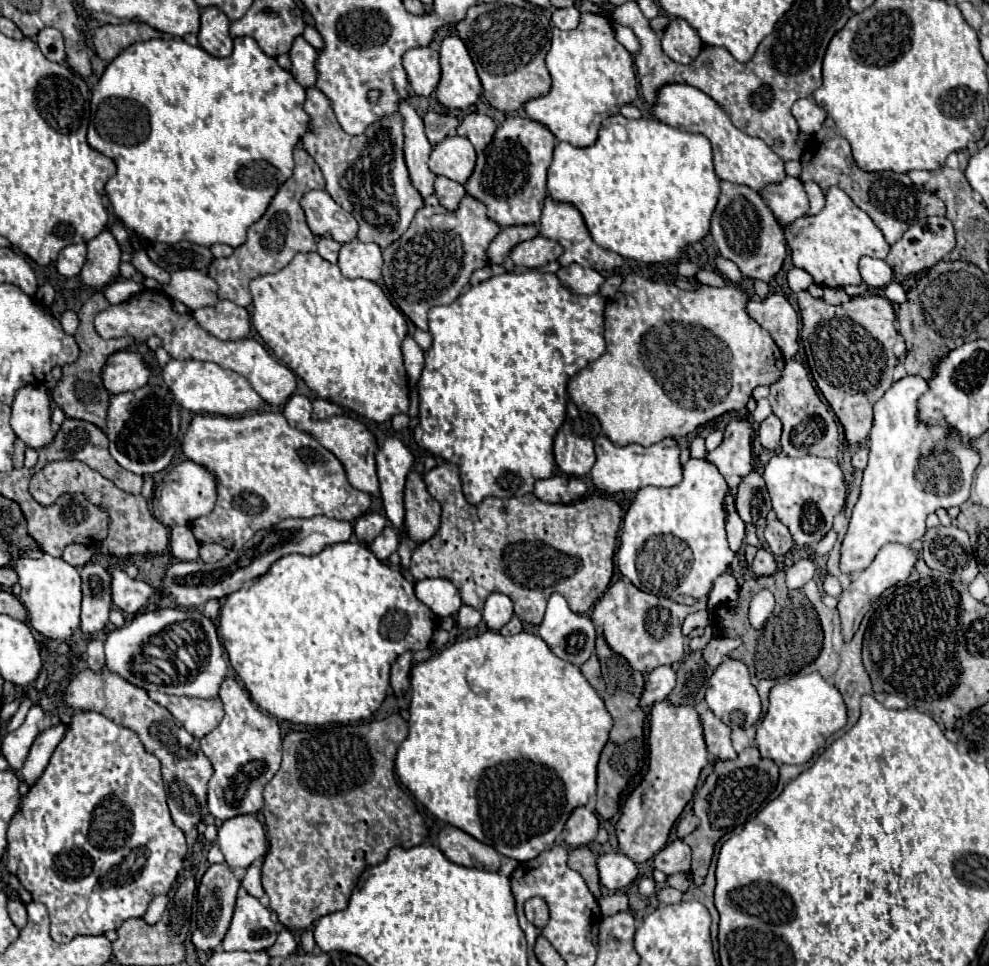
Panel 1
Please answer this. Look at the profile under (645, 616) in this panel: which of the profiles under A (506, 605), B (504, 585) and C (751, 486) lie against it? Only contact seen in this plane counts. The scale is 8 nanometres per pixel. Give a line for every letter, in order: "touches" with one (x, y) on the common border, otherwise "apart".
A: apart
B: touches (600, 598)
C: apart

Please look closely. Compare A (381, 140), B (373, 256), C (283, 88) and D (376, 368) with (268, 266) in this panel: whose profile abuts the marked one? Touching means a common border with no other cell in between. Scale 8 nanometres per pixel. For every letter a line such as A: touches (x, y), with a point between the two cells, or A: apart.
A: touches (316, 164)
B: apart
C: touches (271, 199)
D: touches (275, 271)

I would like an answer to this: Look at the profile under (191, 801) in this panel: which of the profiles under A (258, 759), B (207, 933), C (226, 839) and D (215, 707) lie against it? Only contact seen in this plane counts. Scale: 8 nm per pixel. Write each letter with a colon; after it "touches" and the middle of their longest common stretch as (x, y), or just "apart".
A: touches (210, 776)
B: apart
C: apart
D: touches (172, 715)

